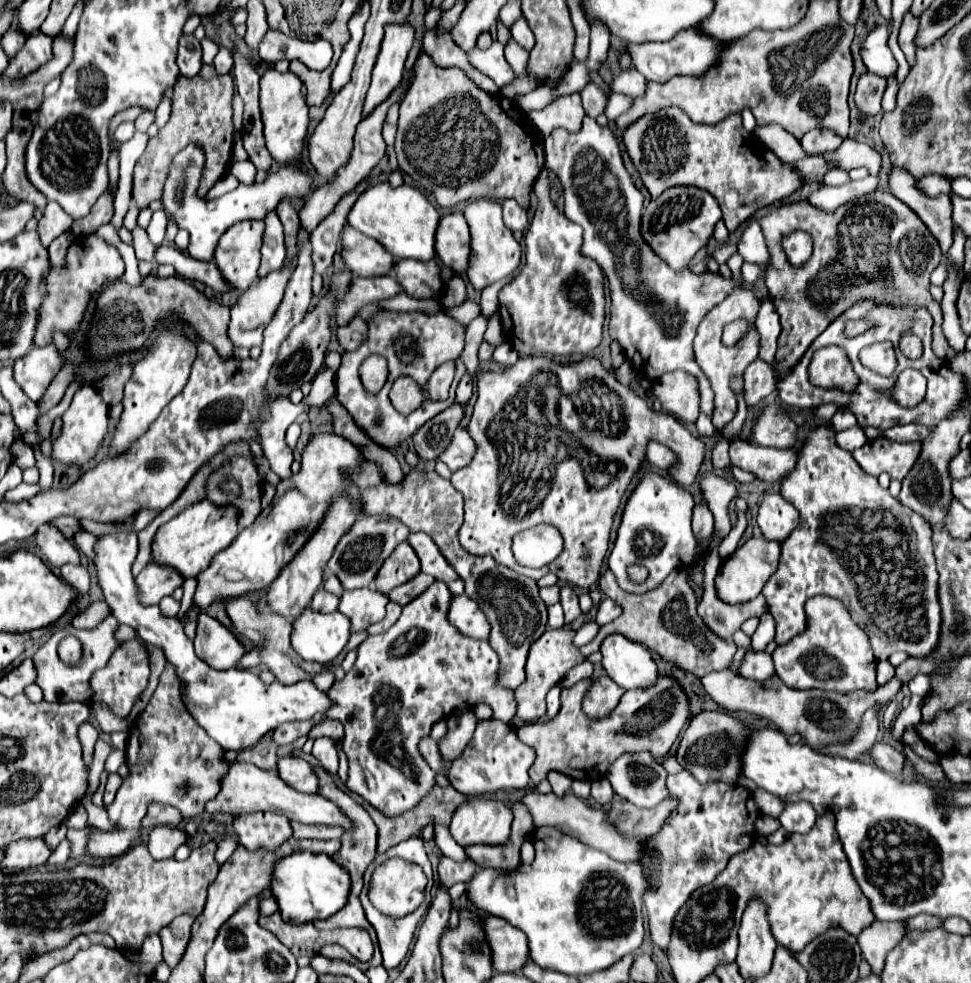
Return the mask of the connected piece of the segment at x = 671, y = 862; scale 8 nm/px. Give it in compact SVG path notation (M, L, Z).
M687 769L667 777L667 789L677 797L677 807L667 817L661 831L645 841L639 863L651 887L643 895L651 939L667 951L673 919L693 891L711 883L735 853L747 851L755 841L755 821L759 809L751 791L731 783L699 783Z

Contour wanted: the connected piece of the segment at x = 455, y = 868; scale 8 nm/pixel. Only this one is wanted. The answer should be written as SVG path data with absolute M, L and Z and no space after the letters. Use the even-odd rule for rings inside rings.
M443 857L437 871L439 871L441 887L449 889L451 885L455 885L455 883L459 883L459 881L463 881L463 883L471 881L471 877L473 877L475 871L477 871L477 865L475 865L473 861L457 863L457 861L449 859L449 857Z

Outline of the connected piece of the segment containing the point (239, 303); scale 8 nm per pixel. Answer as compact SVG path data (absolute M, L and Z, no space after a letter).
M293 257L289 263L281 265L279 269L275 271L269 271L265 275L265 279L259 279L257 283L253 283L245 293L239 295L239 299L235 301L235 305L231 307L231 321L229 321L229 339L235 347L245 347L245 349L251 349L255 345L261 345L263 341L263 331L267 327L267 323L273 319L281 299L283 299L283 293L285 293L285 287L287 287L287 281L291 277L291 273L295 271L297 267L297 257Z

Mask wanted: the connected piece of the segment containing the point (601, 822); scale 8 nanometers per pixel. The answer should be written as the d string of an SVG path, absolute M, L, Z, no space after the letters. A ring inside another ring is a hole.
M533 789L533 791L527 791L525 795L521 795L519 799L503 799L503 803L525 805L537 827L555 827L561 833L567 833L567 835L583 841L585 845L605 851L607 855L611 855L617 861L635 861L637 853L641 851L641 845L643 845L643 841L625 841L625 837L617 837L617 833L613 833L613 829L609 829L605 825L605 813L601 809L589 807L583 799L579 799L573 793L565 793L563 797L557 797L555 793L543 795Z

